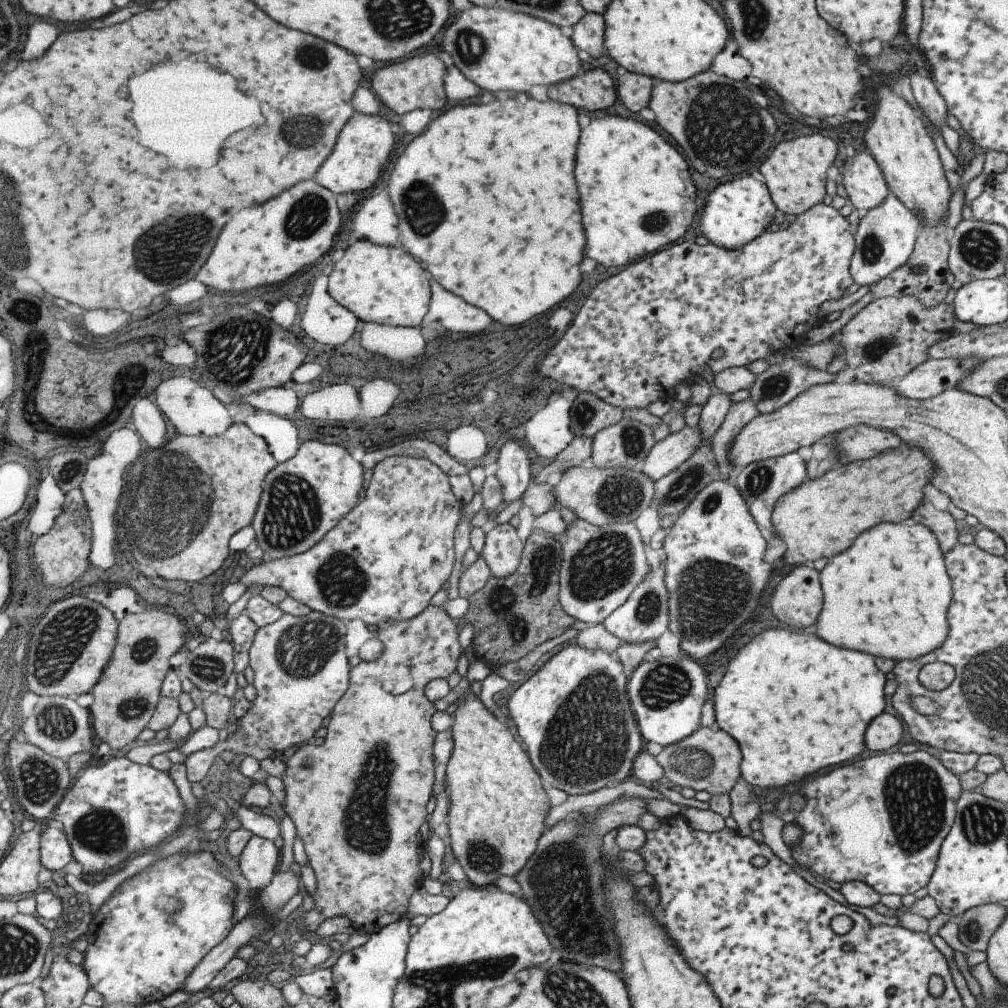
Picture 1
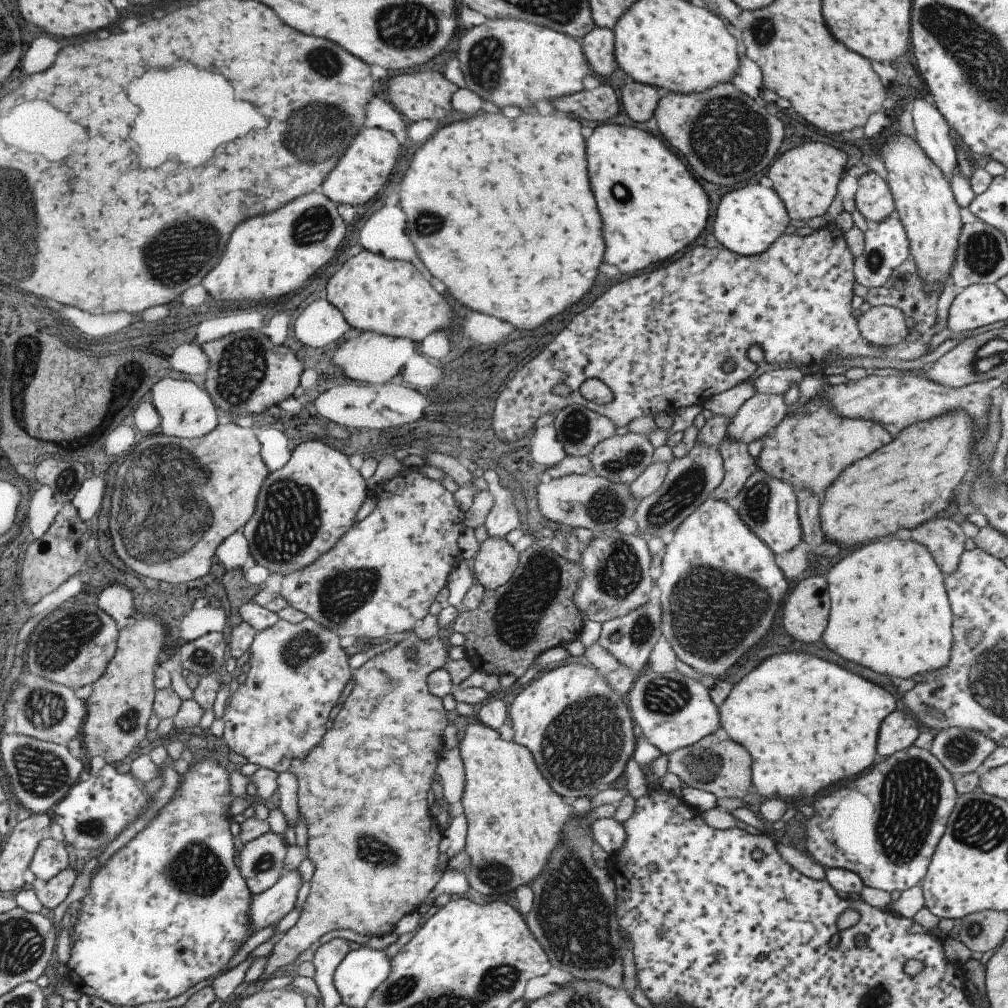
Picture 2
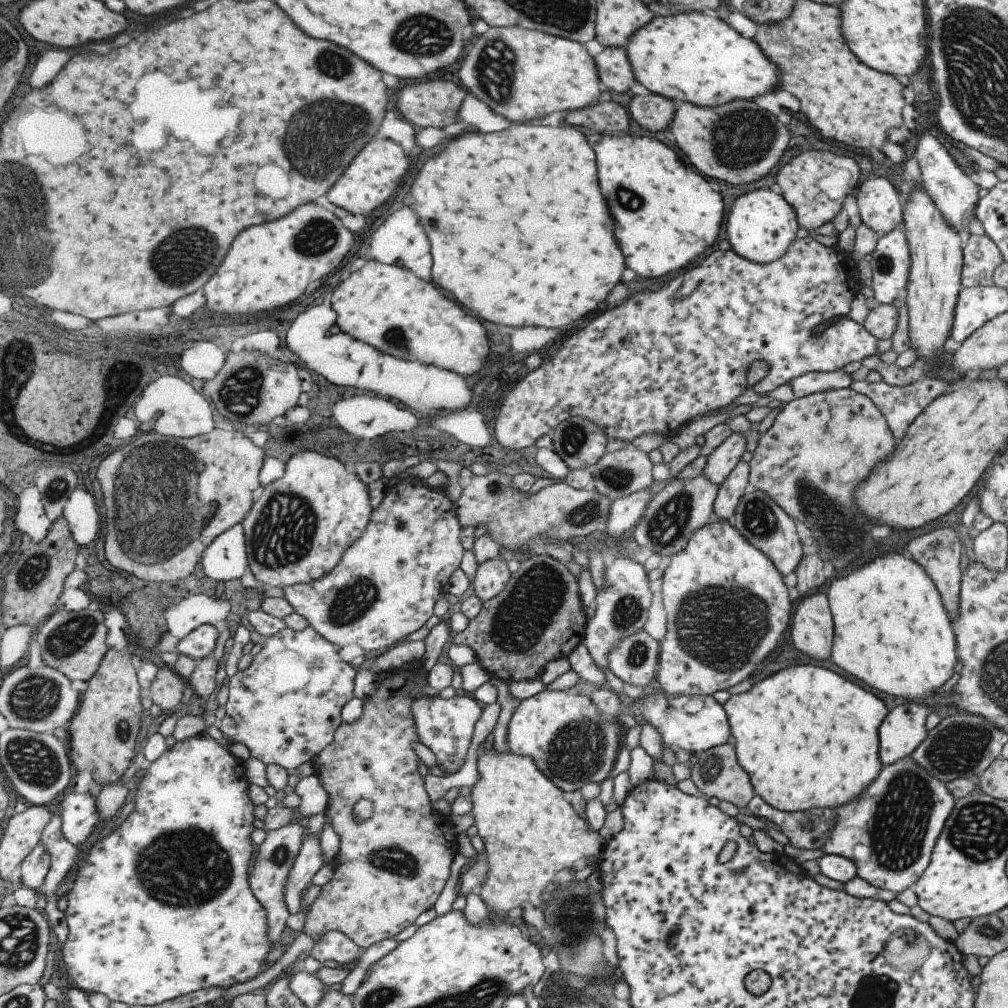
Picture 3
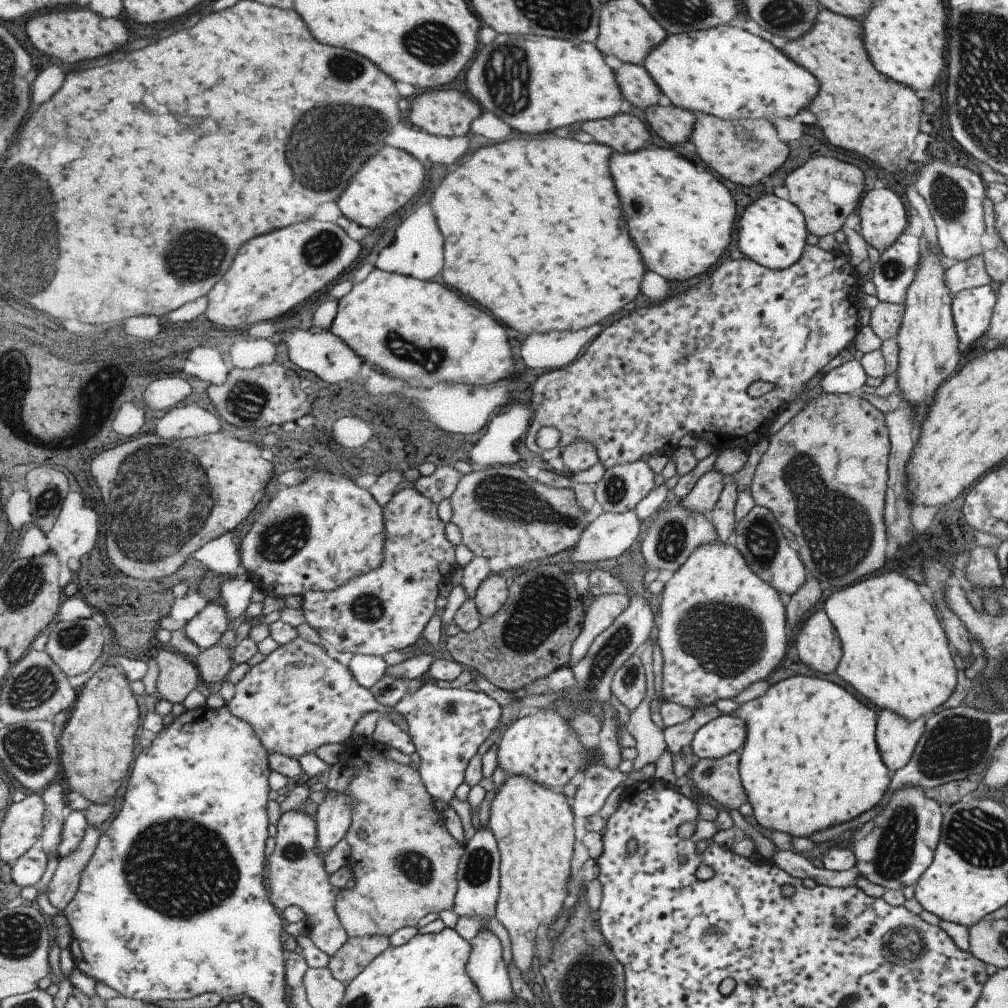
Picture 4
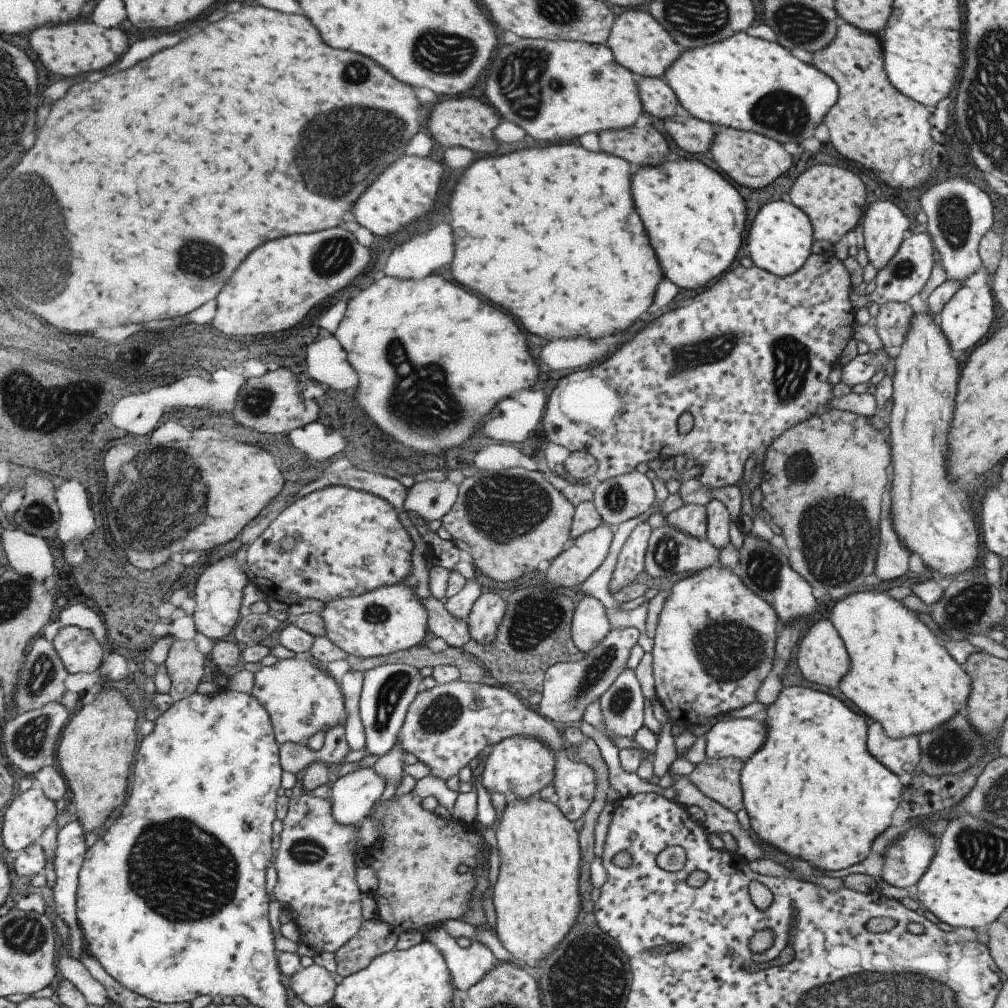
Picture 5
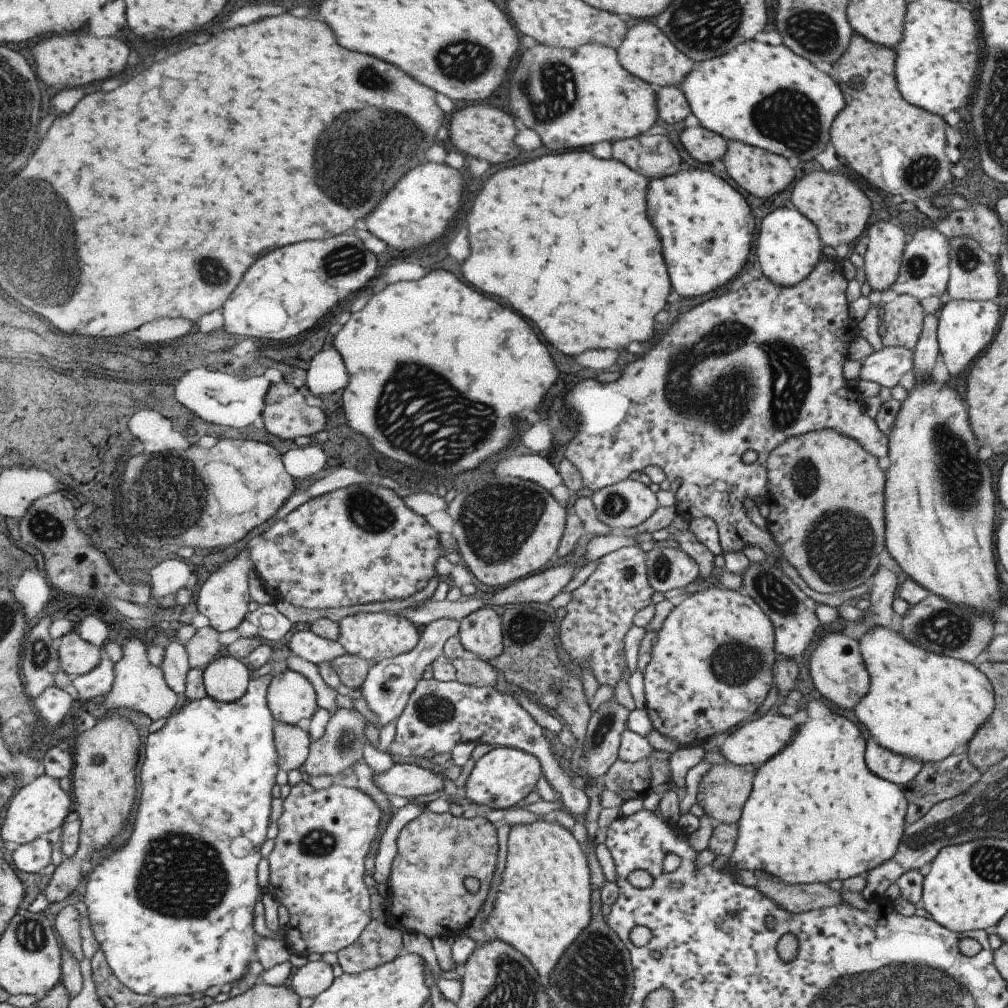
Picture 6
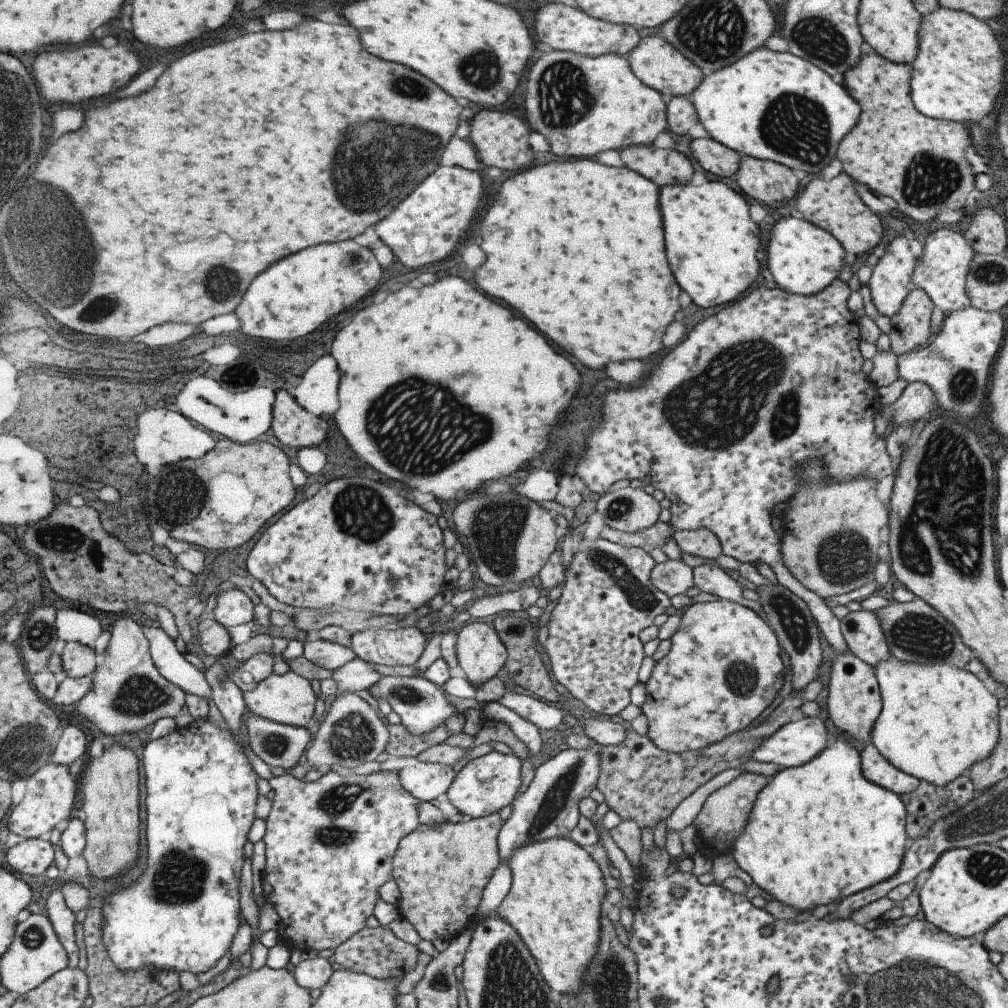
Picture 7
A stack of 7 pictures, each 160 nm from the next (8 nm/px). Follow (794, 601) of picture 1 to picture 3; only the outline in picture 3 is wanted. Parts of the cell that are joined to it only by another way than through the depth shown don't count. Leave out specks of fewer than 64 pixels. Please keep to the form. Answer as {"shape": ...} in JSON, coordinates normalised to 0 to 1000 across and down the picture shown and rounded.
{"shape":[[[818,589],[803,590],[803,593],[792,595],[790,600],[783,623],[785,639],[809,655],[820,655],[826,635],[826,618]]]}

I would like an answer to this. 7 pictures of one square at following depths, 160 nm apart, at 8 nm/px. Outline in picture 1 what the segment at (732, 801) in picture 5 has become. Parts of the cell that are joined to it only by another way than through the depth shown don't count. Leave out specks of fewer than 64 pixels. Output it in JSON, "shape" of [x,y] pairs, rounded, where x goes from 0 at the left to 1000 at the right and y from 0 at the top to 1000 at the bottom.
{"shape":[[[696,721],[683,731],[657,741],[650,751],[659,766],[658,775],[664,780],[682,780],[688,784],[699,784],[703,788],[722,788],[734,771],[736,748],[734,740],[720,726]]]}

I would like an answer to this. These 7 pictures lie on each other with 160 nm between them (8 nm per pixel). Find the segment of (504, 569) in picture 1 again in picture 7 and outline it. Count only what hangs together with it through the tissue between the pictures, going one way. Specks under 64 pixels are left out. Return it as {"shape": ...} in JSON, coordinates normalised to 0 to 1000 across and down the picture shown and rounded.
{"shape":[[[466,618],[454,629],[454,656],[471,685],[489,673],[501,659],[499,640],[485,619]]]}

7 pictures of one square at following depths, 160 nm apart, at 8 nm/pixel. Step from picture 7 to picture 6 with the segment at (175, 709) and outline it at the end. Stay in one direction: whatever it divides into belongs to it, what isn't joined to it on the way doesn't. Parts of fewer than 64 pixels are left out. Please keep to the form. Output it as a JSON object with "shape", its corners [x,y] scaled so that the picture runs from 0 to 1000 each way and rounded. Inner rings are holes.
{"shape":[[[130,632],[122,635],[120,639],[123,645],[122,653],[114,658],[114,677],[109,688],[102,696],[106,707],[116,706],[116,702],[126,702],[141,706],[153,715],[167,711],[172,706],[172,700],[176,698],[178,689],[165,676],[161,661],[154,661],[147,650],[147,642],[144,636]],[[114,704],[114,705],[112,705]]]}

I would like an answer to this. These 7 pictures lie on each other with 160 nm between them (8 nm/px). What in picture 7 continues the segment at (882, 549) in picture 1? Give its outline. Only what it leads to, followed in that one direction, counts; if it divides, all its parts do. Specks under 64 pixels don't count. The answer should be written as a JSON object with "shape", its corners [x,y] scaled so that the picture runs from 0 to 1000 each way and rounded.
{"shape":[[[888,652],[870,659],[867,670],[873,687],[874,704],[866,717],[862,738],[891,765],[927,781],[958,768],[963,759],[976,755],[990,735],[990,698],[985,685],[962,667],[940,659],[918,661],[892,657]]]}

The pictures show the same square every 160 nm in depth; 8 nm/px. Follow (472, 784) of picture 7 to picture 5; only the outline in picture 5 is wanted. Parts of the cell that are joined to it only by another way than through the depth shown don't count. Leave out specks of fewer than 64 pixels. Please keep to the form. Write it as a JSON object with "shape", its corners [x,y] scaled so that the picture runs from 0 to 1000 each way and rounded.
{"shape":[[[503,731],[488,740],[477,768],[479,780],[485,788],[495,786],[505,794],[523,793],[523,790],[535,786],[542,778],[548,776],[550,752],[548,745],[529,731]]]}

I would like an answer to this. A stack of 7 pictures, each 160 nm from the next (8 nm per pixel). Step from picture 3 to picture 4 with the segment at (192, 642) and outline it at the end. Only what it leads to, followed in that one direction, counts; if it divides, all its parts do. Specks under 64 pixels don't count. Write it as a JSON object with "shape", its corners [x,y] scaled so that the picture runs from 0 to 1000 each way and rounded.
{"shape":[[[209,596],[193,613],[184,619],[184,630],[203,644],[213,641],[225,627],[229,615],[224,600]]]}

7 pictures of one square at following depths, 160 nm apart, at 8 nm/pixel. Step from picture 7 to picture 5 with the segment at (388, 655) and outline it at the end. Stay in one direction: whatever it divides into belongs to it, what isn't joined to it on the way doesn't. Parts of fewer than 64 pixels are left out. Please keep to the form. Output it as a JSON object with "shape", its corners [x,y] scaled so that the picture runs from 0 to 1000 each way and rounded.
{"shape":[[[410,574],[396,580],[381,581],[370,587],[322,598],[318,607],[323,619],[324,632],[345,649],[358,653],[384,651],[388,647],[404,645],[424,633],[425,605],[404,581]]]}

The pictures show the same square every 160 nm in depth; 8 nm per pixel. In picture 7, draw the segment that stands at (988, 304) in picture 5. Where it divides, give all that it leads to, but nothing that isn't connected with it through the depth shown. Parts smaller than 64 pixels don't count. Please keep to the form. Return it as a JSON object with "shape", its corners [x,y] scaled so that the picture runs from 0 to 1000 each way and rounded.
{"shape":[[[963,304],[948,308],[937,313],[934,327],[922,343],[890,353],[890,376],[918,380],[928,393],[930,410],[957,421],[979,407],[979,377],[995,336],[995,319],[990,311]]]}

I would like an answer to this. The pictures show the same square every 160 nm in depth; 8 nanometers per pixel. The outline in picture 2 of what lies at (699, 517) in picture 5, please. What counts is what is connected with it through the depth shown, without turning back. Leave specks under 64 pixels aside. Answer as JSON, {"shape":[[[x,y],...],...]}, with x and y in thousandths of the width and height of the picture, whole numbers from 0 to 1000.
{"shape":[[[750,390],[731,406],[718,435],[742,441],[757,434],[779,412],[776,392]]]}

